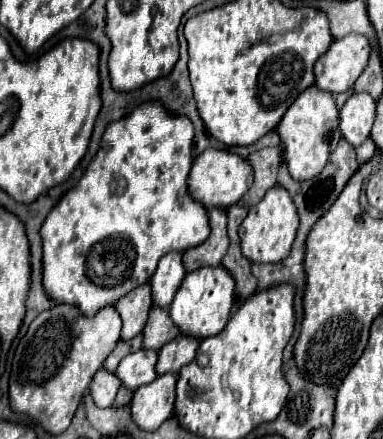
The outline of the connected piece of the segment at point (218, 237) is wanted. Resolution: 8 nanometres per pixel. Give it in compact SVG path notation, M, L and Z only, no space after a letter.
M209 209L209 225L211 225L209 239L183 253L183 267L187 271L195 271L201 267L217 267L221 265L221 259L227 253L229 237L225 209Z

